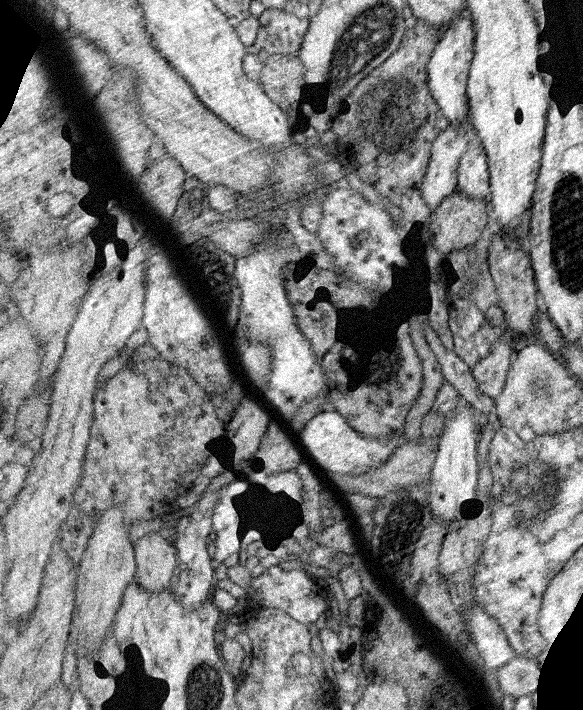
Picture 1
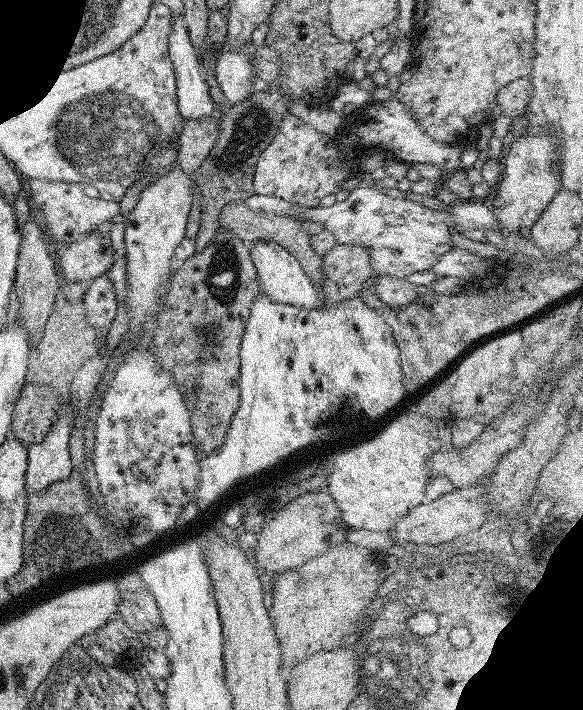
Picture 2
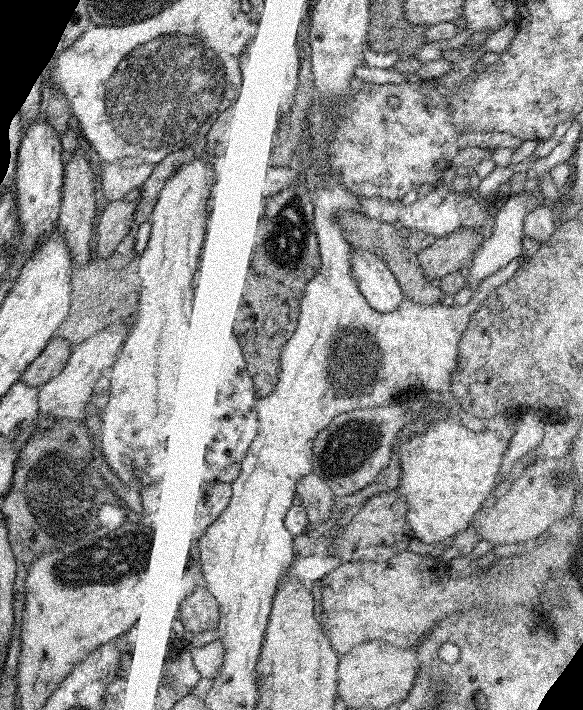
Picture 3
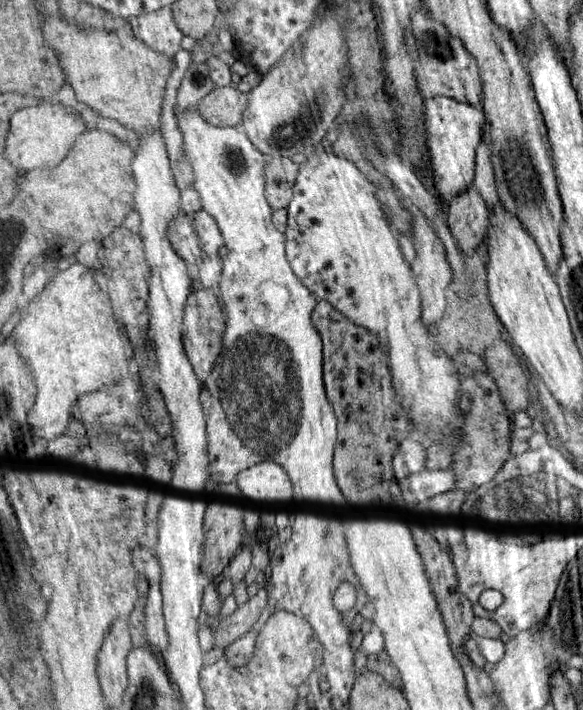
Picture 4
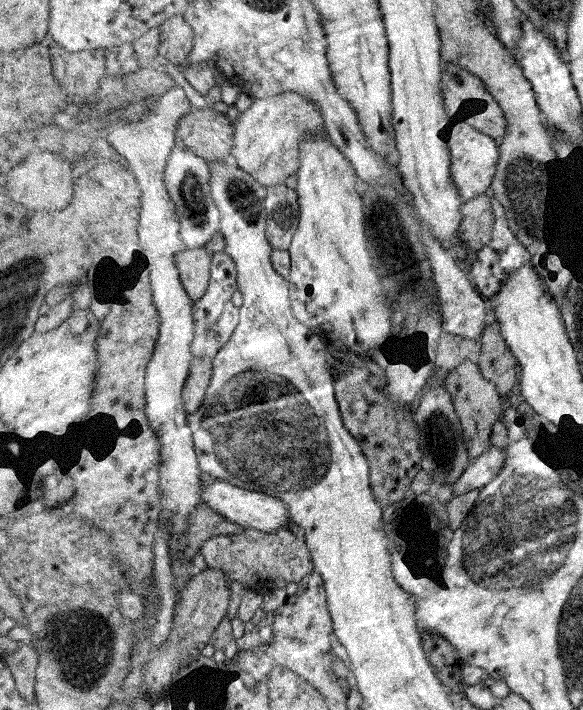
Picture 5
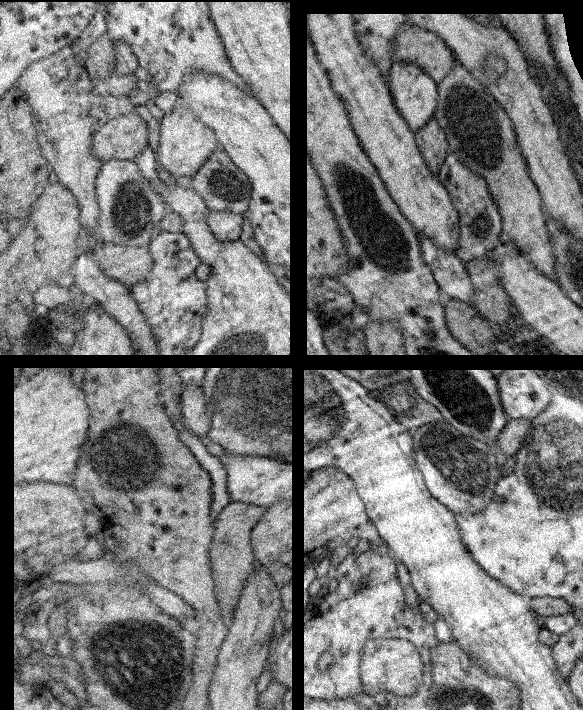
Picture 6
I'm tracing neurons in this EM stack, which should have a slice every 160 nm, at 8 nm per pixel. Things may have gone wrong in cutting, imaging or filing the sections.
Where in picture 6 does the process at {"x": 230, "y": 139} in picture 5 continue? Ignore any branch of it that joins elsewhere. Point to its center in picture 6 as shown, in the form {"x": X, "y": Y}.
{"x": 126, "y": 137}

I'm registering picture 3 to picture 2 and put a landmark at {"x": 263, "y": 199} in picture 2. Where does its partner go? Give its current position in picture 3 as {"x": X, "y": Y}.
{"x": 333, "y": 177}

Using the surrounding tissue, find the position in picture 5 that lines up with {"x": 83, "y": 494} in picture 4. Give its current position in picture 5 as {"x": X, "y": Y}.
{"x": 95, "y": 571}

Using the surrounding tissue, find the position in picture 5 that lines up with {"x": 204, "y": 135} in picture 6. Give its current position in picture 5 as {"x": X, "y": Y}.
{"x": 272, "y": 156}

